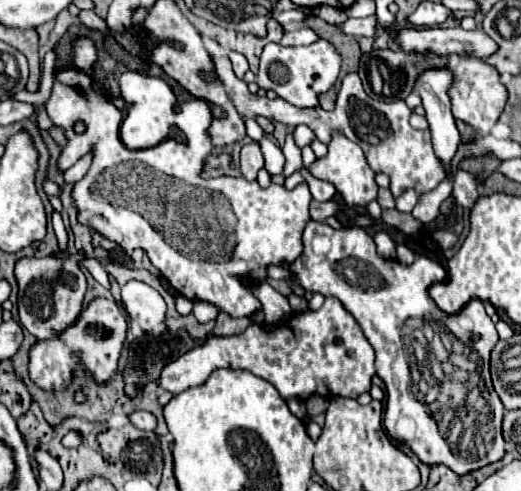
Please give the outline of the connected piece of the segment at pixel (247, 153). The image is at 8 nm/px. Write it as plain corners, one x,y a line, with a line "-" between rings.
255,142
241,148
241,164
239,164
239,168
241,168
241,174
247,180
257,178
257,172
263,168
263,154
261,154
261,148

